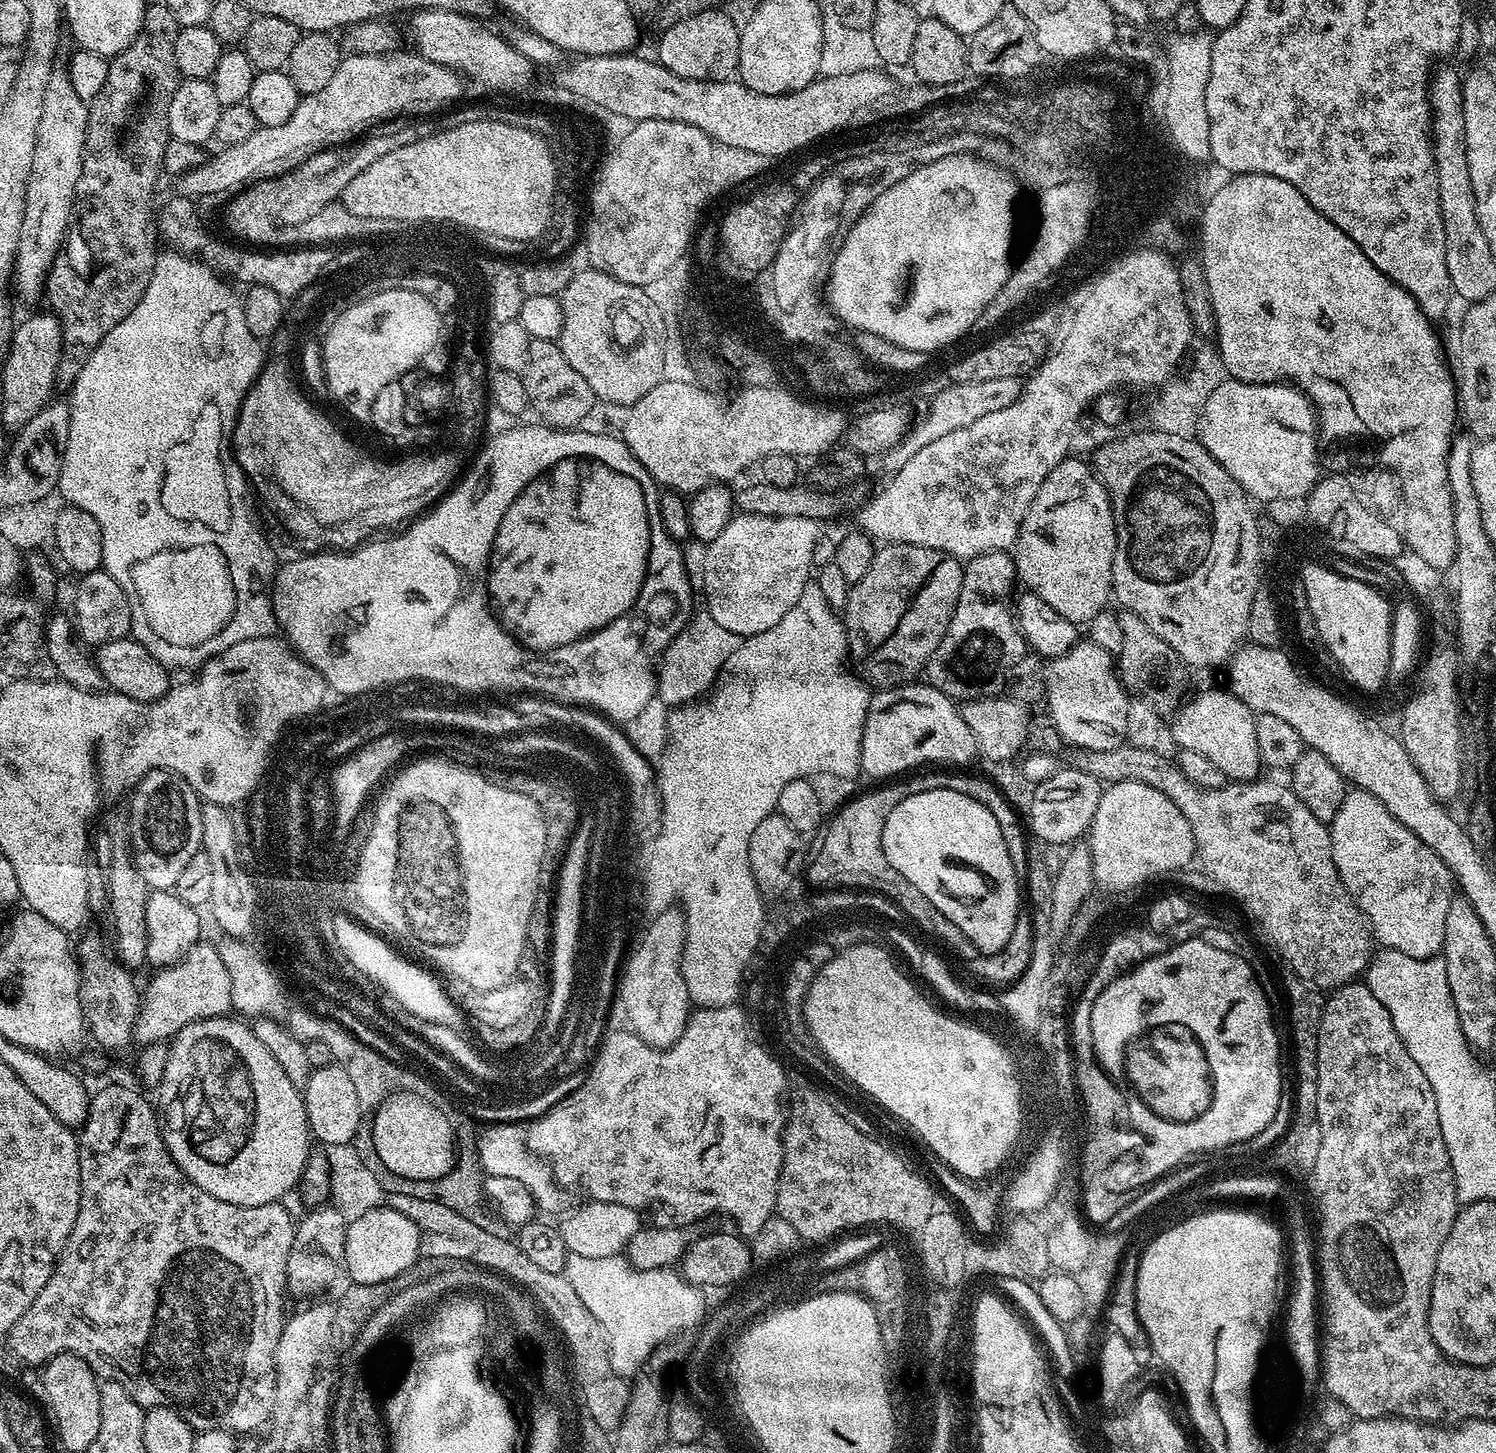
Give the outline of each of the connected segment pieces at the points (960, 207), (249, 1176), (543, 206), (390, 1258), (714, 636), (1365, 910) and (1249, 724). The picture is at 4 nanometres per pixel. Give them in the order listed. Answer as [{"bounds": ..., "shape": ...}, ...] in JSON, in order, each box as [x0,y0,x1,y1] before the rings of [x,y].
[{"bounds":[826,155,1018,354],"shape":[[[956,155],[950,157],[939,158],[936,162],[930,162],[929,165],[918,166],[912,174],[902,178],[900,182],[895,182],[894,185],[890,186],[889,189],[883,190],[882,194],[874,196],[870,201],[868,206],[864,208],[863,211],[859,213],[856,217],[856,225],[848,232],[848,237],[844,240],[844,245],[840,244],[838,251],[835,253],[835,260],[831,264],[831,272],[828,275],[827,285],[826,285],[826,304],[828,308],[832,310],[835,317],[841,321],[844,326],[856,328],[857,333],[869,332],[875,336],[880,336],[881,339],[885,340],[887,344],[893,344],[901,348],[903,344],[907,344],[910,348],[923,348],[927,354],[936,354],[944,348],[947,344],[956,344],[957,342],[963,341],[965,338],[960,335],[960,331],[964,334],[963,327],[968,328],[968,323],[970,318],[975,318],[978,310],[985,308],[986,302],[992,300],[994,292],[997,291],[998,286],[1002,283],[1003,271],[1008,268],[1008,259],[1014,254],[1014,248],[1012,248],[1012,231],[1016,228],[1016,188],[1018,189],[1018,181],[1015,176],[1009,172],[1005,171],[999,166],[991,164],[990,162],[982,161],[976,155]]]},{"bounds":[158,1015,310,1206],"shape":[[[223,1015],[209,1020],[190,1022],[190,1026],[182,1026],[182,1030],[178,1030],[172,1037],[162,1083],[164,1101],[158,1104],[158,1119],[162,1125],[164,1144],[168,1147],[168,1152],[174,1158],[174,1162],[182,1170],[182,1174],[186,1174],[186,1178],[190,1178],[190,1182],[202,1186],[202,1190],[206,1190],[206,1194],[210,1194],[222,1202],[230,1202],[234,1206],[274,1204],[280,1202],[284,1195],[291,1193],[299,1185],[300,1176],[303,1174],[310,1155],[310,1148],[308,1148],[310,1133],[304,1109],[304,1097],[301,1089],[296,1088],[294,1082],[290,1082],[290,1078],[286,1078],[282,1066],[278,1066],[278,1062],[274,1062],[274,1054],[270,1054],[270,1050],[266,1050],[266,1046],[262,1046],[262,1042],[258,1042],[258,1038],[254,1038],[251,1027],[243,1019],[228,1019],[227,1015]]]},{"bounds":[348,120,558,242],"shape":[[[468,120],[465,124],[456,124],[453,128],[437,130],[432,135],[422,138],[418,142],[410,142],[410,146],[402,146],[398,150],[390,150],[390,154],[382,154],[378,162],[366,166],[362,174],[358,174],[348,183],[348,205],[356,213],[363,216],[396,216],[396,217],[443,217],[446,222],[450,222],[458,227],[466,227],[472,234],[481,232],[484,238],[497,235],[501,238],[523,240],[531,242],[532,239],[543,237],[548,229],[548,223],[553,214],[553,204],[555,202],[558,175],[558,156],[547,139],[538,132],[531,132],[529,128],[519,128],[513,124],[507,124],[501,120]]]},{"bounds":[342,1206,421,1284],"shape":[[[387,1206],[368,1209],[360,1218],[347,1223],[342,1261],[343,1271],[346,1273],[347,1279],[354,1284],[384,1284],[387,1280],[396,1280],[403,1272],[408,1272],[415,1266],[416,1259],[421,1259],[420,1238],[419,1226],[410,1222],[410,1218],[406,1218],[406,1214]]]},{"bounds":[656,612,743,708],"shape":[[[707,612],[693,615],[688,625],[675,636],[661,656],[656,674],[657,699],[661,699],[668,708],[679,707],[699,699],[711,689],[726,660],[738,652],[742,640],[743,637],[718,625]]]},{"bounds":[1328,790,1454,960],"shape":[[[1359,790],[1345,791],[1342,806],[1338,806],[1338,814],[1330,821],[1328,830],[1334,866],[1342,878],[1342,886],[1350,894],[1350,898],[1360,907],[1360,913],[1368,921],[1368,927],[1377,945],[1393,948],[1395,952],[1410,954],[1410,958],[1431,960],[1439,957],[1445,937],[1446,916],[1454,897],[1454,881],[1452,873],[1422,842],[1422,838],[1414,835],[1374,794]]]},{"bounds":[1171,688,1262,782],"shape":[[[1208,688],[1197,696],[1189,695],[1177,707],[1171,717],[1172,740],[1177,744],[1177,749],[1198,750],[1198,754],[1210,758],[1210,762],[1214,762],[1214,766],[1218,766],[1218,770],[1222,770],[1229,781],[1247,782],[1257,779],[1262,772],[1258,738],[1254,734],[1257,715],[1233,692],[1220,688]]]}]

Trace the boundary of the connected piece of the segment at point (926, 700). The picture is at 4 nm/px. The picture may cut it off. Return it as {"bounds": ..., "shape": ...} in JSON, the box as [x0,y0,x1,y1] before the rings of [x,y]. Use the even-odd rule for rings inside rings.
{"bounds":[860,682,978,782],"shape":[[[909,682],[885,687],[877,691],[869,699],[866,722],[862,730],[862,750],[860,751],[860,767],[863,775],[873,776],[876,782],[885,778],[896,778],[899,772],[911,773],[921,766],[960,766],[977,759],[978,749],[974,734],[970,734],[970,726],[962,722],[957,701],[951,700],[937,688],[927,682]]]}

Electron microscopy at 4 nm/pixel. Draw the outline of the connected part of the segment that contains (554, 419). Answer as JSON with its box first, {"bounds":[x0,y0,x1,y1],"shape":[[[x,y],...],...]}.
{"bounds":[523,340,598,430],"shape":[[[532,340],[530,342],[530,355],[526,357],[526,366],[523,370],[524,385],[526,386],[526,398],[528,407],[534,413],[537,412],[539,419],[549,428],[563,428],[565,430],[576,430],[581,427],[580,424],[592,412],[592,407],[598,404],[594,390],[590,390],[586,378],[570,366],[566,354],[562,354],[559,343],[555,340]]]}

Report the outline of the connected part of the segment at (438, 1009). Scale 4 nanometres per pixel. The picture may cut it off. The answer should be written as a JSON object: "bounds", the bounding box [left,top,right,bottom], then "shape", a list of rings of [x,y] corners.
{"bounds":[336,921,464,1031],"shape":[[[359,921],[354,924],[336,924],[336,936],[338,942],[342,944],[342,948],[348,952],[348,956],[352,956],[352,960],[366,970],[368,974],[372,974],[374,978],[378,978],[384,986],[388,986],[388,990],[400,998],[400,1002],[408,1006],[408,1010],[426,1021],[436,1022],[450,1029],[459,1031],[464,1023],[464,1016],[460,1008],[449,998],[447,989],[441,982],[432,977],[431,974],[424,970],[419,963],[412,964],[402,955],[398,954],[390,945],[386,944],[377,933],[371,932],[366,936],[366,940],[354,940],[356,936],[360,936],[360,932],[364,931],[366,926]]]}

